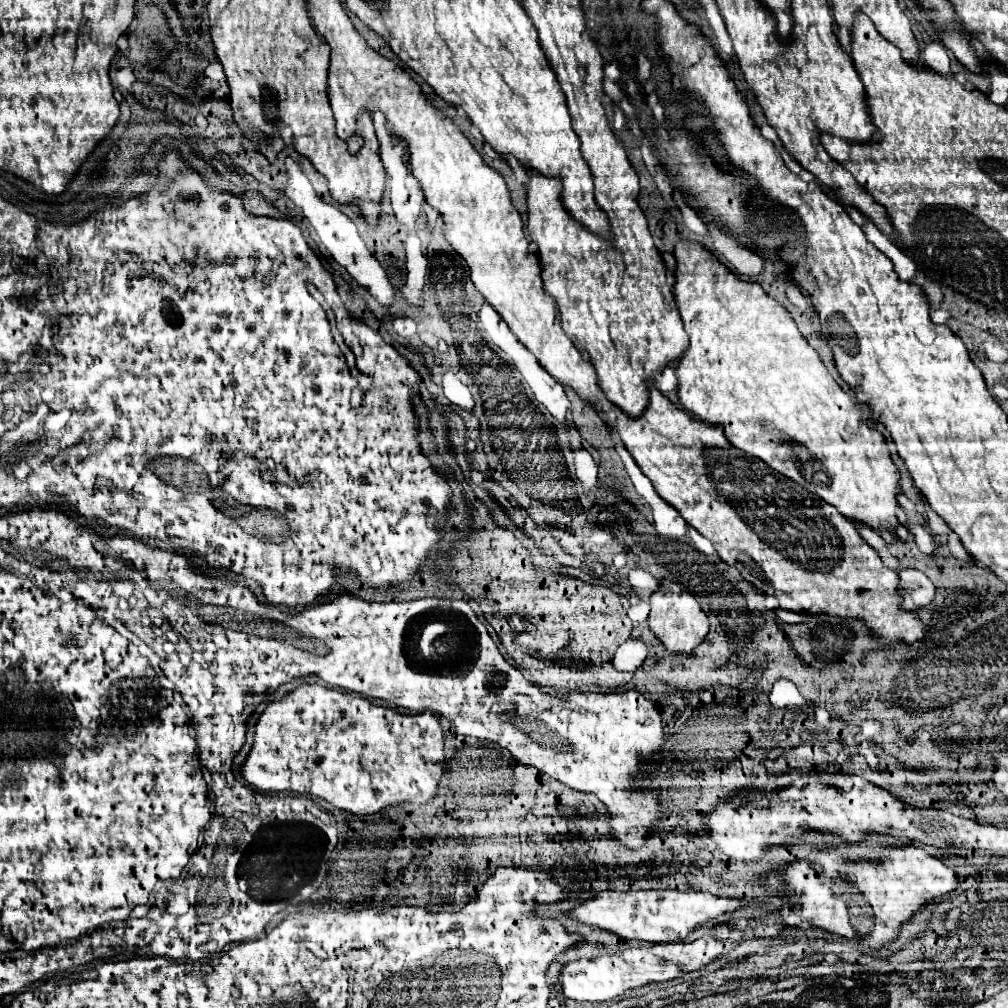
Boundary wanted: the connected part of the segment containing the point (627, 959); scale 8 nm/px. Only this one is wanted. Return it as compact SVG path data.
M698 928L690 934L686 942L656 944L650 948L630 948L618 954L602 954L596 960L580 960L564 966L562 970L562 990L568 998L576 1002L606 1002L622 996L626 990L646 986L650 982L670 982L682 978L686 972L706 968L714 958L730 954L742 942L742 936L716 938L710 928Z

